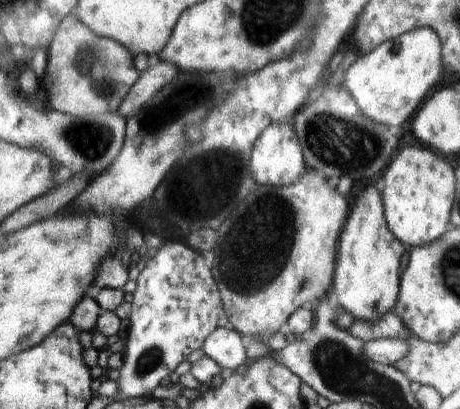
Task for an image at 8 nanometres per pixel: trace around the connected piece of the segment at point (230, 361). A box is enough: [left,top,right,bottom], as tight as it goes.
[203,327,248,373]

